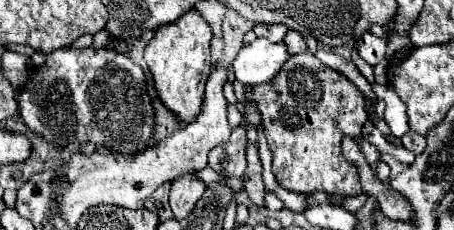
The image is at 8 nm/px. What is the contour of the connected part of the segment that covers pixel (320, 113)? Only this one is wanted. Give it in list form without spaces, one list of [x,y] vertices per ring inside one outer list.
[[[302,52],[296,54],[296,60],[292,58],[292,72],[278,76],[274,82],[266,82],[262,86],[252,88],[252,96],[258,104],[258,110],[262,114],[262,126],[268,140],[268,146],[272,150],[272,170],[276,176],[276,182],[282,188],[312,194],[312,192],[326,192],[326,194],[344,194],[344,196],[356,196],[360,194],[360,174],[356,164],[348,162],[342,156],[342,138],[362,138],[362,126],[368,120],[366,114],[366,98],[364,94],[352,84],[344,74],[324,66],[314,54]]]

